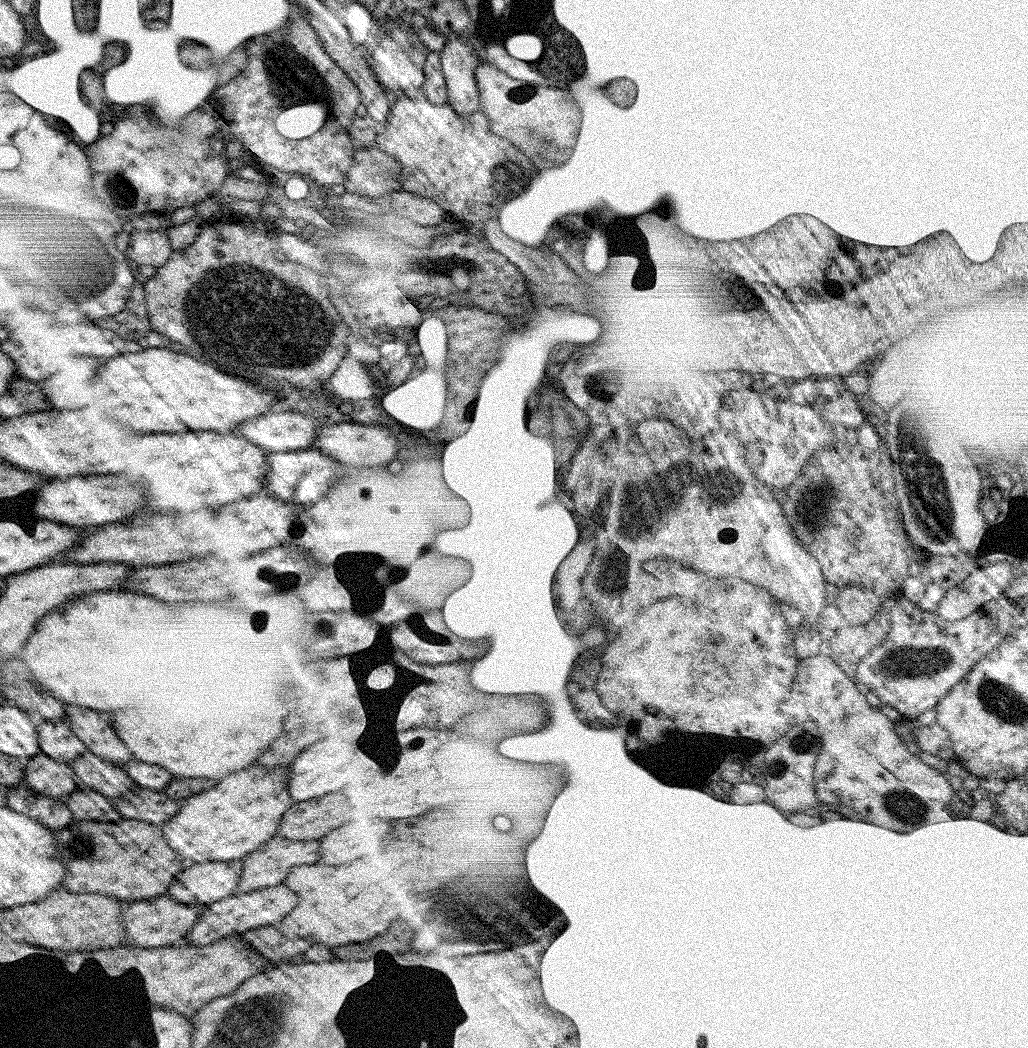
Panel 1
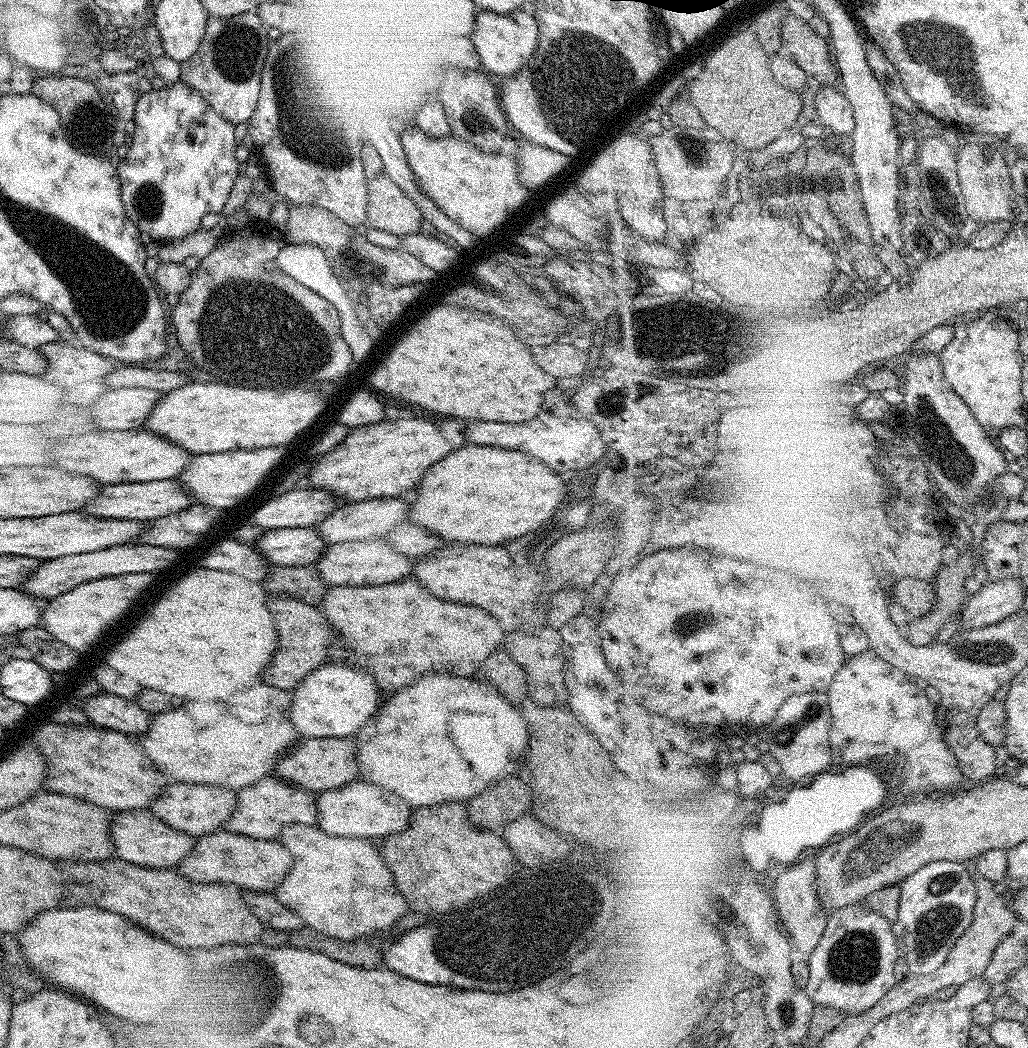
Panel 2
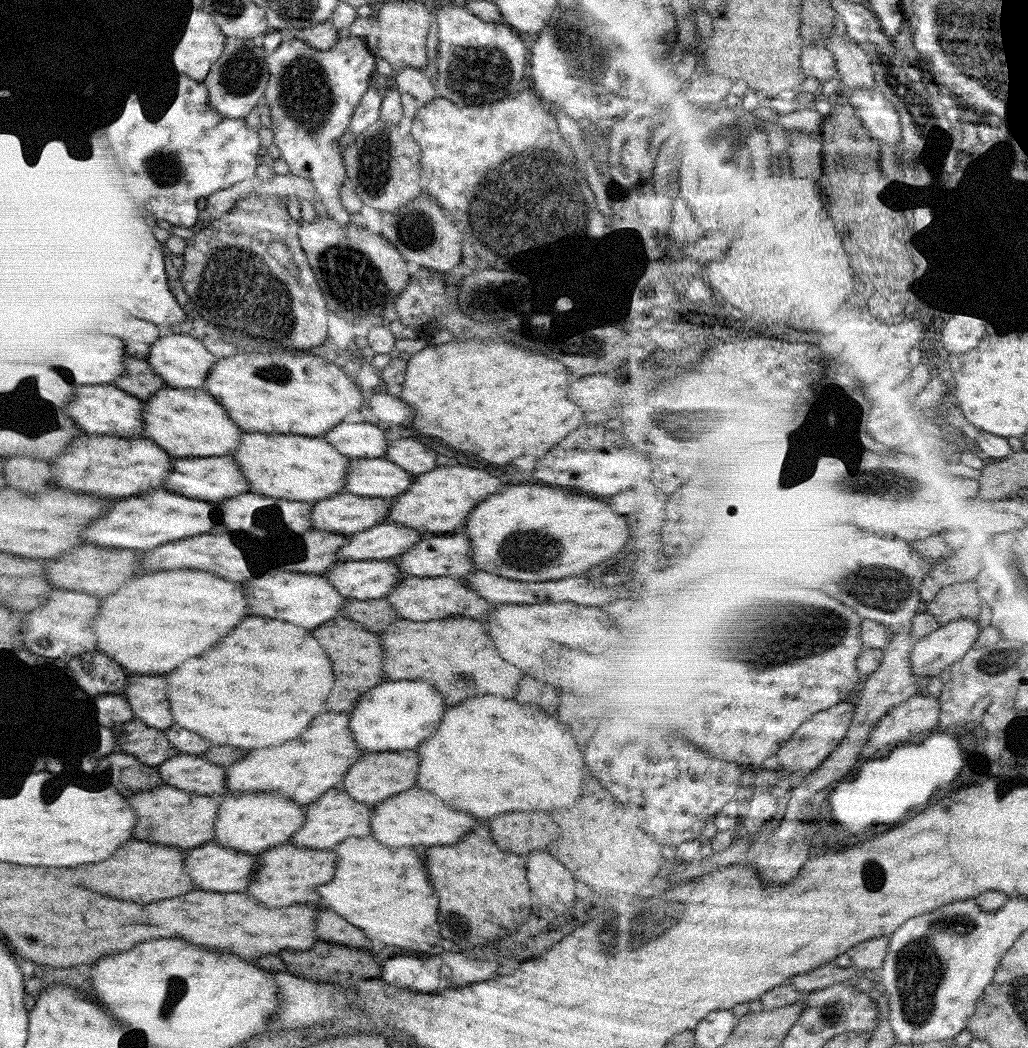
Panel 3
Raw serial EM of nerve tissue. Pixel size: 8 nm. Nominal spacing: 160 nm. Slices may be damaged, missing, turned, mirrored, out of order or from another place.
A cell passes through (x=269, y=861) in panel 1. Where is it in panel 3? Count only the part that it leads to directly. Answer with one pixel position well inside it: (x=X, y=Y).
(x=334, y=816)

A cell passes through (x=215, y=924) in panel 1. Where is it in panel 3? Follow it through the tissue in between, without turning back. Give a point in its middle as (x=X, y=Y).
(x=288, y=871)

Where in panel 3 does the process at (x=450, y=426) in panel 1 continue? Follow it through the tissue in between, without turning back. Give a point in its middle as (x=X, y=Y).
(x=479, y=398)

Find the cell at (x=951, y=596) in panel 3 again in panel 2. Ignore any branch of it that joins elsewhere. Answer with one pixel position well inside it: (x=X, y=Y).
(x=918, y=596)

